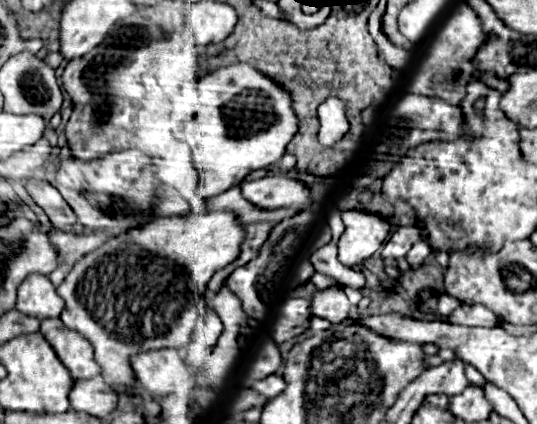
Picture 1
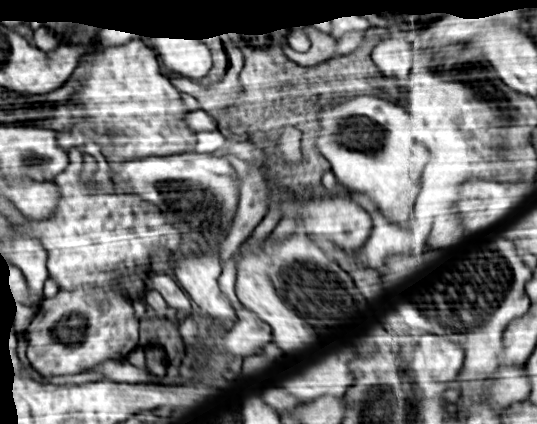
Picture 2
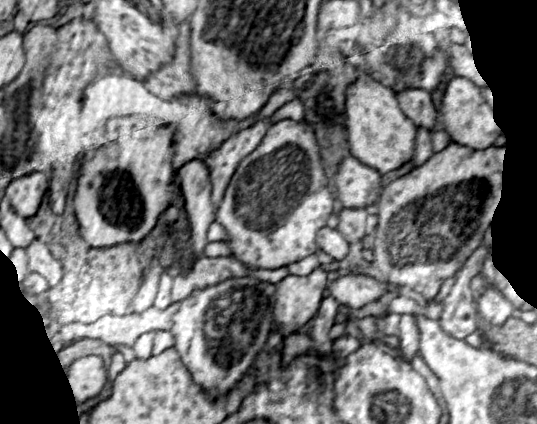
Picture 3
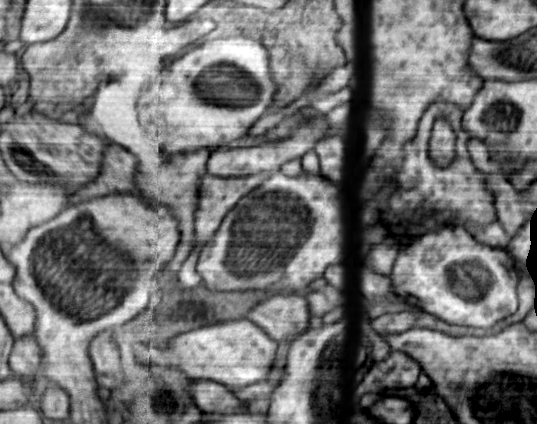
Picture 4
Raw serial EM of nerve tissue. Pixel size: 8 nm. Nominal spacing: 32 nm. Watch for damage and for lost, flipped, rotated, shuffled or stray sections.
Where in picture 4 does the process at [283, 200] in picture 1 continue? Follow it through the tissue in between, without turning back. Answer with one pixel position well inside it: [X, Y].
[227, 163]

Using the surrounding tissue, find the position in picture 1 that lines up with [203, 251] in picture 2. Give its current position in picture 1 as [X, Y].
[358, 199]

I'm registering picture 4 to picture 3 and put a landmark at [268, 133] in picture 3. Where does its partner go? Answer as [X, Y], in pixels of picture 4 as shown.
[205, 248]

